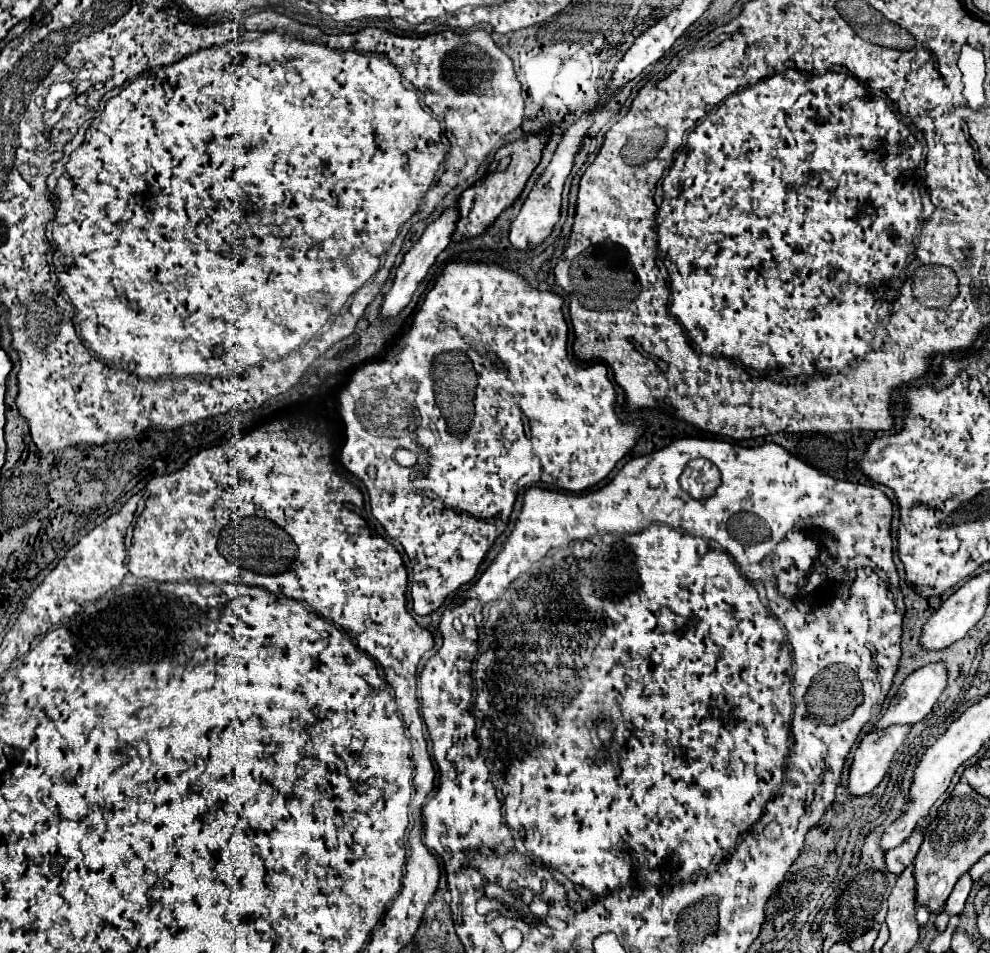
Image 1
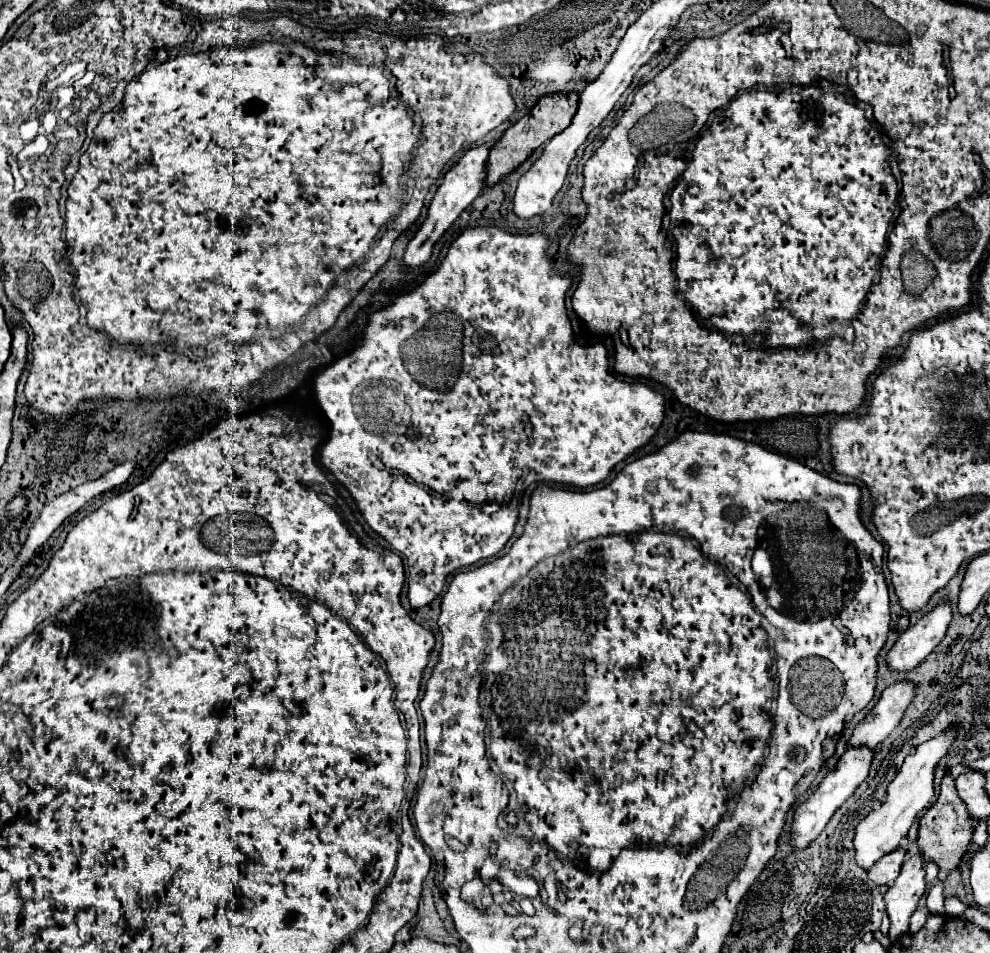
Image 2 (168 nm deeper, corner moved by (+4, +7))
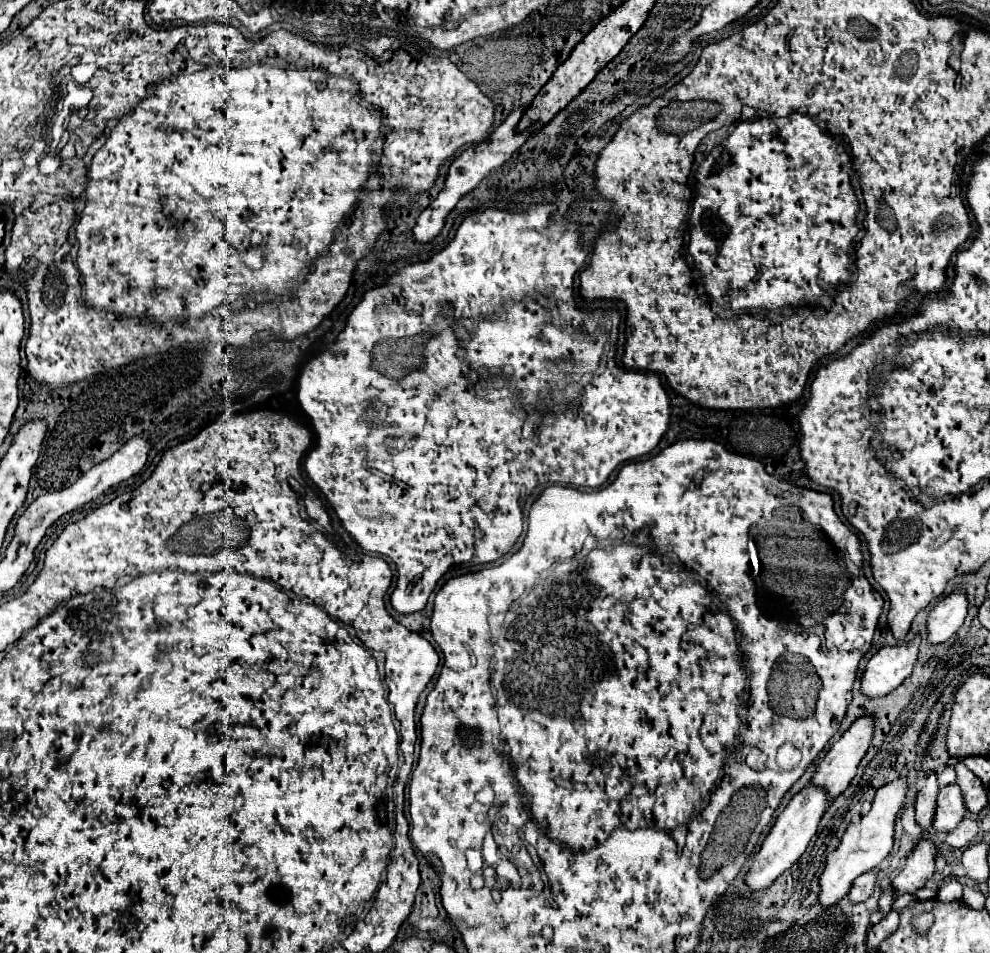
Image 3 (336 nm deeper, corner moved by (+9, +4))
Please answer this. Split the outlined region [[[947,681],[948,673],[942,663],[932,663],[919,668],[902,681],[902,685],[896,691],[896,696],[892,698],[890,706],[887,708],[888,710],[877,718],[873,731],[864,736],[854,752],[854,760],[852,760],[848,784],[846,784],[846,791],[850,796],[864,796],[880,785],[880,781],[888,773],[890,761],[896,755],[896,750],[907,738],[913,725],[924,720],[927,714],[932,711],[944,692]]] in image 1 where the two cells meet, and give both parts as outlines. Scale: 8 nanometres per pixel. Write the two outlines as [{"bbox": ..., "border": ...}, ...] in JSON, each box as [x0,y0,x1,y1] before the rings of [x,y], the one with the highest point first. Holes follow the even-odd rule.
[{"bbox":[873,663,948,730],"border":[[[942,663],[928,664],[919,668],[919,670],[915,670],[902,681],[902,685],[896,691],[896,696],[892,698],[890,706],[887,708],[888,710],[877,718],[873,730],[887,730],[896,725],[913,727],[917,722],[924,720],[944,692],[947,681],[948,673]]]},{"bbox":[846,725,911,796],"border":[[[909,725],[873,730],[864,736],[854,752],[846,791],[850,796],[864,796],[874,791],[888,773],[890,761],[911,731]]]}]

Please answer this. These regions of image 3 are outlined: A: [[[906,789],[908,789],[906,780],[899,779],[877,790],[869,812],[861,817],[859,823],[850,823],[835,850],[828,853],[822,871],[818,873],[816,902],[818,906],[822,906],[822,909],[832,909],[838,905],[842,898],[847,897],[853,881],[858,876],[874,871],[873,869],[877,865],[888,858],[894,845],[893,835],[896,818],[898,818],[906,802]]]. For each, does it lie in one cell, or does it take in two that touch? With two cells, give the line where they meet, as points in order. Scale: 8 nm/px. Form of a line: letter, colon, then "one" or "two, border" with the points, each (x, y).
A: one

